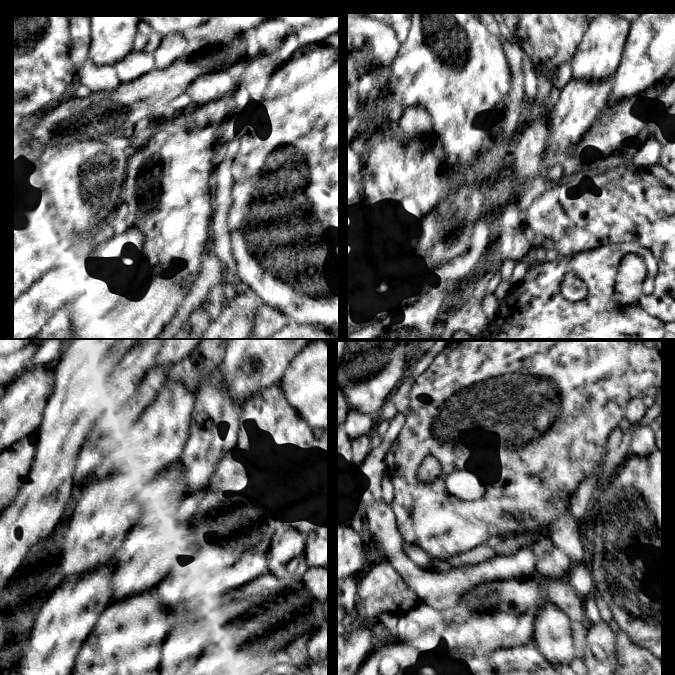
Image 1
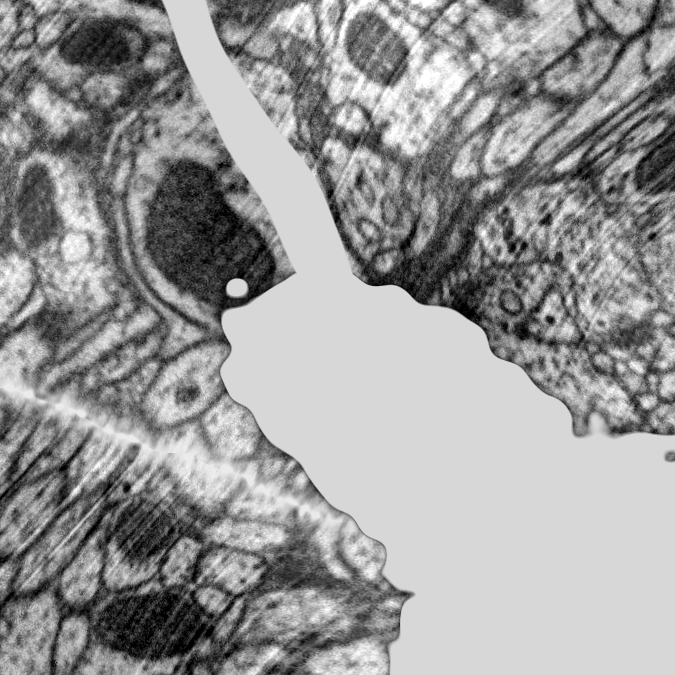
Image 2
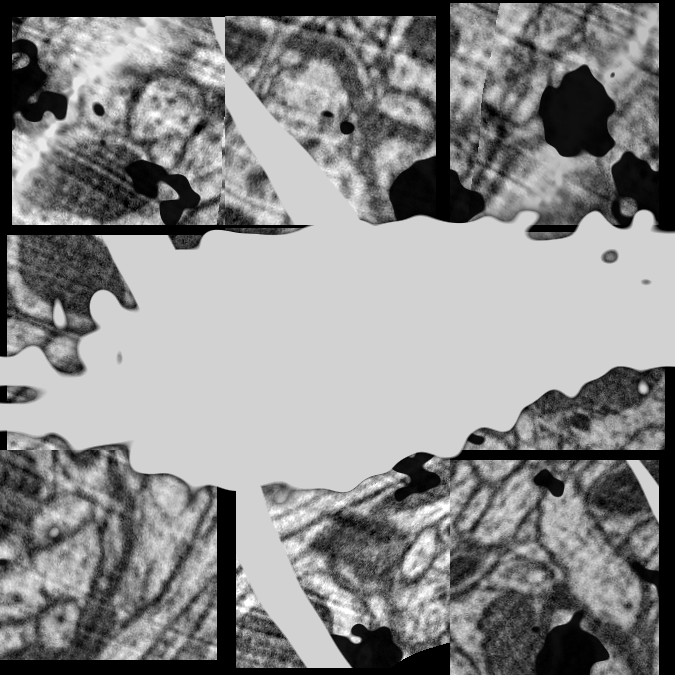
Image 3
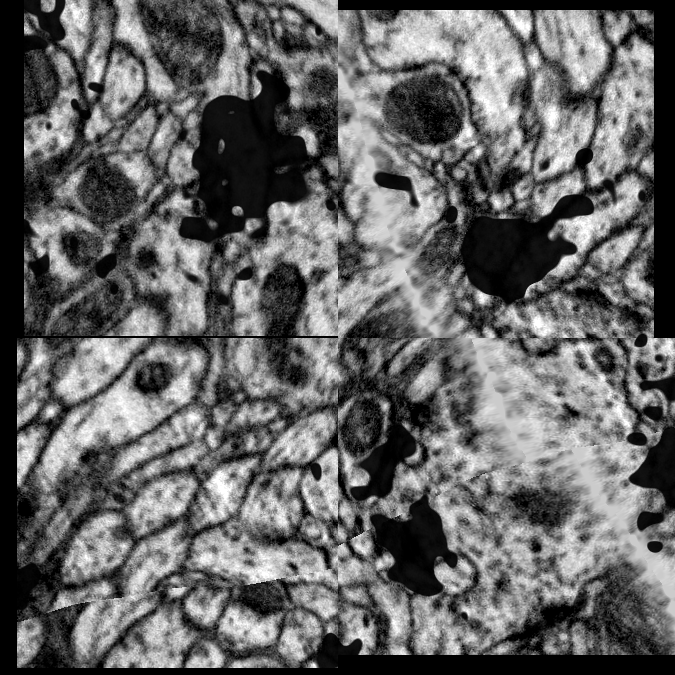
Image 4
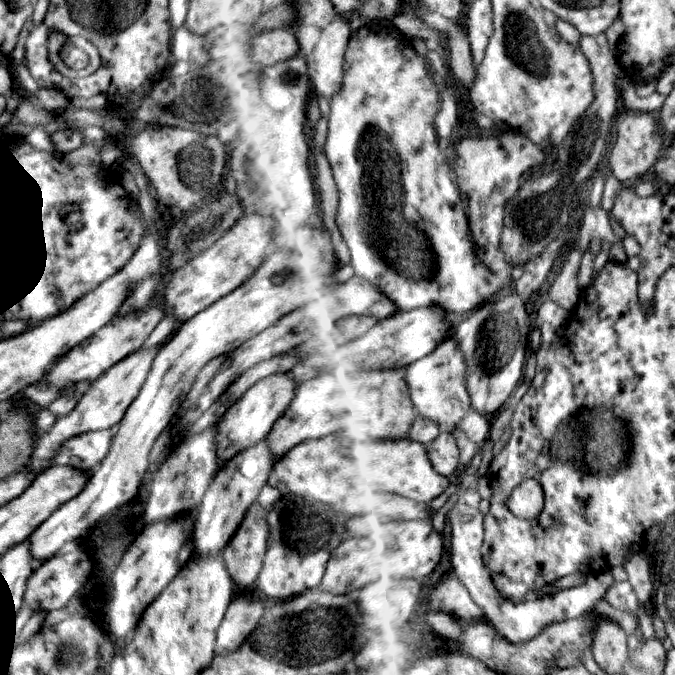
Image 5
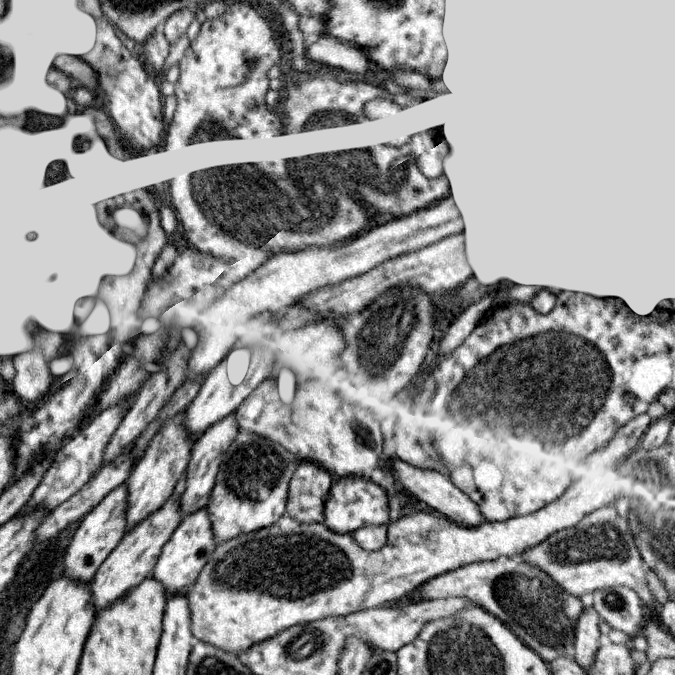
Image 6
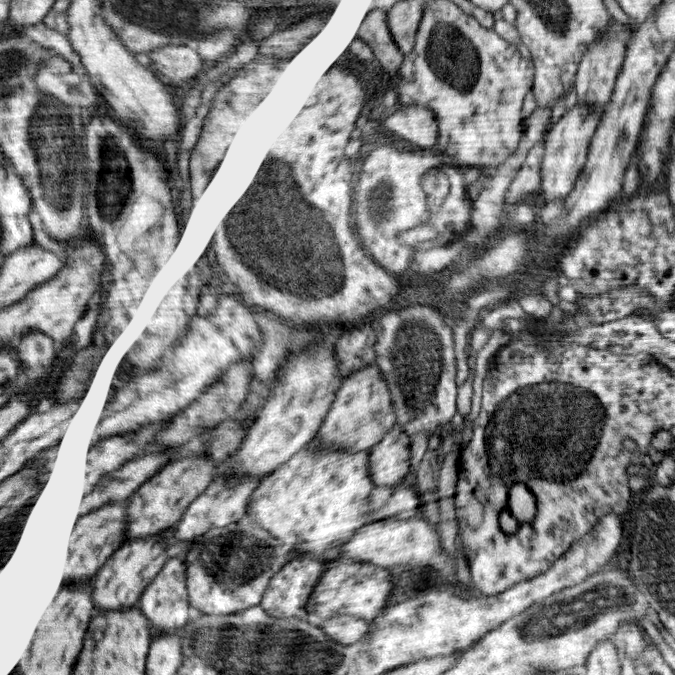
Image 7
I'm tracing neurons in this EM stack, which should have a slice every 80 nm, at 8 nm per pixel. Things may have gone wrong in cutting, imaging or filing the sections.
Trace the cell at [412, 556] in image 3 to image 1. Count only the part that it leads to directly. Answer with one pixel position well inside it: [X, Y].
[553, 634]

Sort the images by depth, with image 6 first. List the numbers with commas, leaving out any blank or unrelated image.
6, 3, 7, 2, 1, 5, 4

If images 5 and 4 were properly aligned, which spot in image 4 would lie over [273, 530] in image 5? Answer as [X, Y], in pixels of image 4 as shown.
[231, 595]

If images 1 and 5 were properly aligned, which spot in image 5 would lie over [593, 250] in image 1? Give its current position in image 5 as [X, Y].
[671, 265]

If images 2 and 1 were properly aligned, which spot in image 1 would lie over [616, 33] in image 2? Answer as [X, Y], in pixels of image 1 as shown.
[618, 23]

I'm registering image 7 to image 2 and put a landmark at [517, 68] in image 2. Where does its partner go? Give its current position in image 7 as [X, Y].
[559, 59]

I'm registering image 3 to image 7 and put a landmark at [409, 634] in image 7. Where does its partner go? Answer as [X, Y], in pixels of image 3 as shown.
[210, 167]

